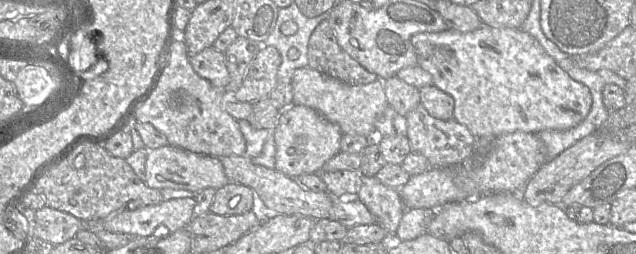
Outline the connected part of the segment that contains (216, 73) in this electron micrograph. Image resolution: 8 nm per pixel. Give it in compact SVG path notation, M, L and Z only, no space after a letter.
M213 46L190 56L190 63L194 71L202 78L208 80L212 86L225 90L230 81L224 53Z

